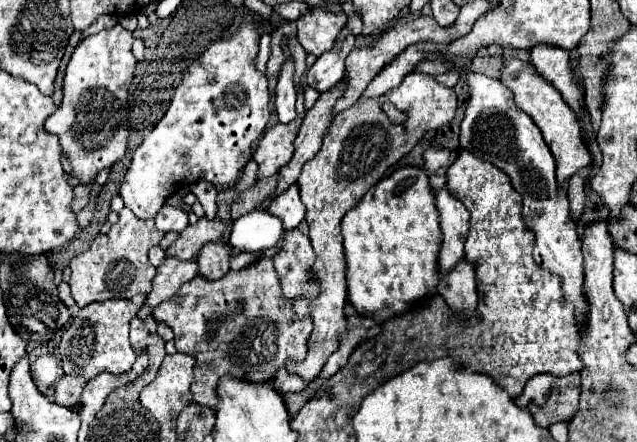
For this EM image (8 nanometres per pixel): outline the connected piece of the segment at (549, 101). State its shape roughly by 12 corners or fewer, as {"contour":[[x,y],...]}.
{"contour":[[505,59],[501,83],[535,121],[559,189],[593,163],[573,109],[533,65]]}

